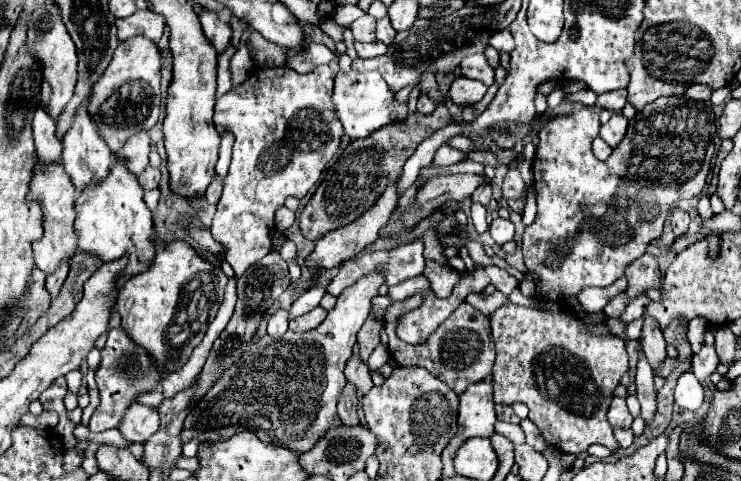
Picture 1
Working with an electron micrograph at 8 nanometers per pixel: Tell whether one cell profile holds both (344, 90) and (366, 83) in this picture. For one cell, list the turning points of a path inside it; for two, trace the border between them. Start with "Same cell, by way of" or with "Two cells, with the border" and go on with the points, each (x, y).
Same cell, by way of (355, 91)

